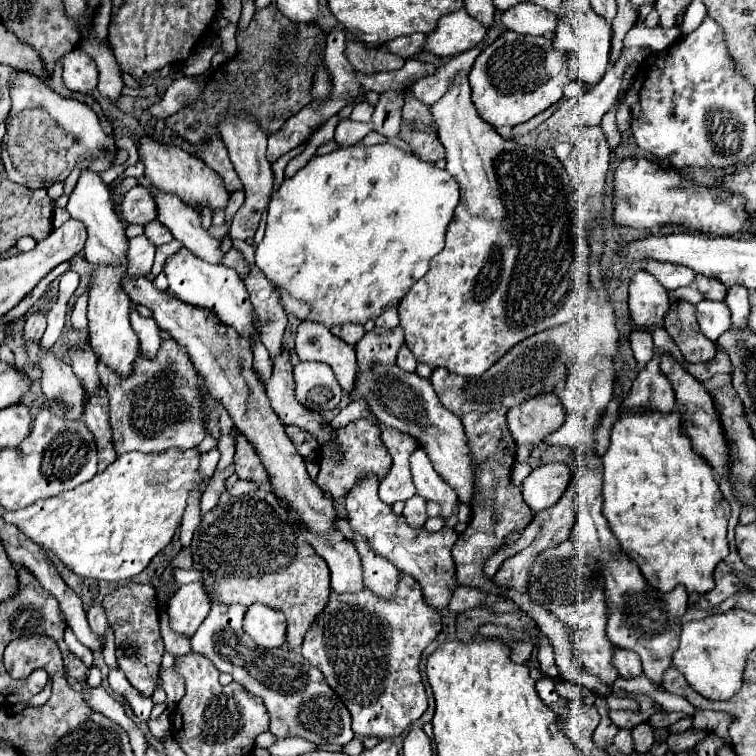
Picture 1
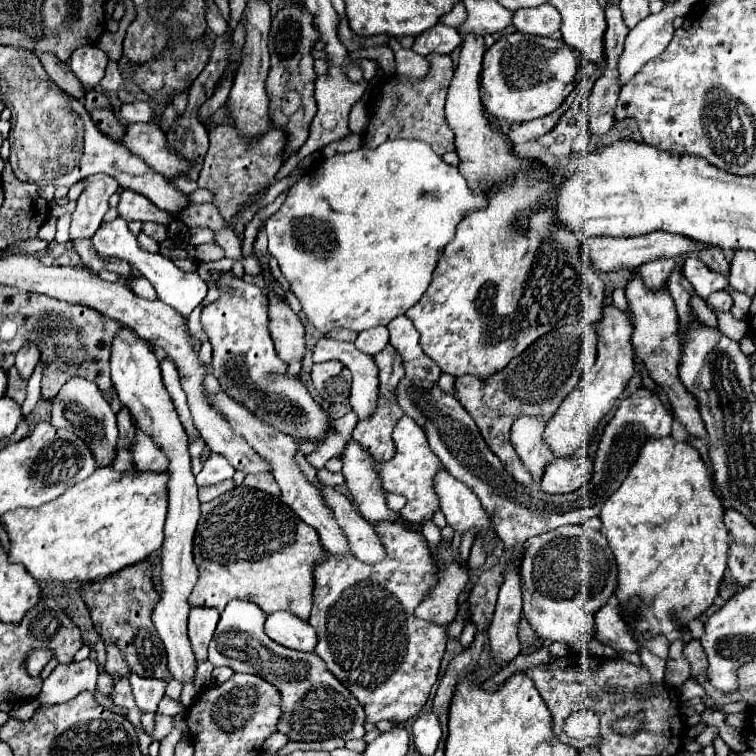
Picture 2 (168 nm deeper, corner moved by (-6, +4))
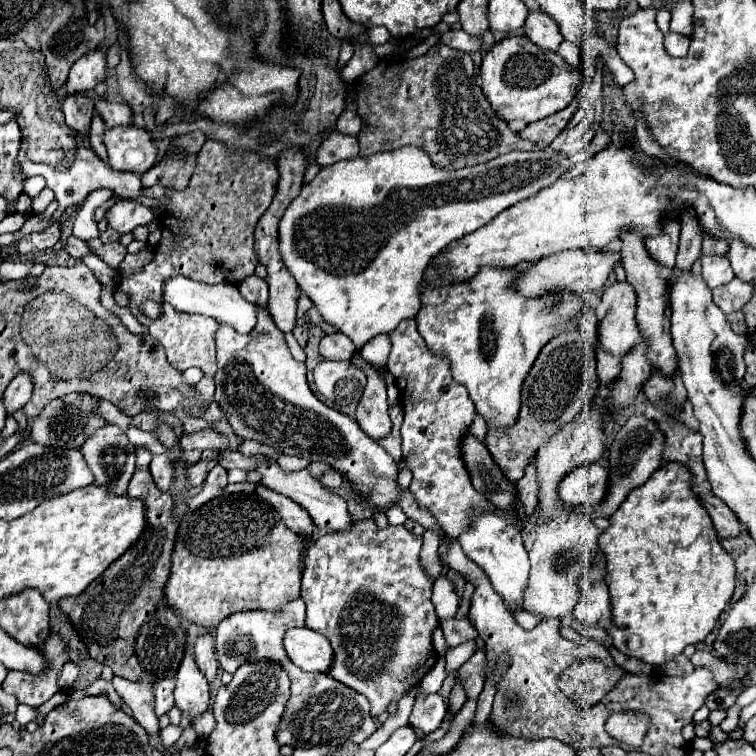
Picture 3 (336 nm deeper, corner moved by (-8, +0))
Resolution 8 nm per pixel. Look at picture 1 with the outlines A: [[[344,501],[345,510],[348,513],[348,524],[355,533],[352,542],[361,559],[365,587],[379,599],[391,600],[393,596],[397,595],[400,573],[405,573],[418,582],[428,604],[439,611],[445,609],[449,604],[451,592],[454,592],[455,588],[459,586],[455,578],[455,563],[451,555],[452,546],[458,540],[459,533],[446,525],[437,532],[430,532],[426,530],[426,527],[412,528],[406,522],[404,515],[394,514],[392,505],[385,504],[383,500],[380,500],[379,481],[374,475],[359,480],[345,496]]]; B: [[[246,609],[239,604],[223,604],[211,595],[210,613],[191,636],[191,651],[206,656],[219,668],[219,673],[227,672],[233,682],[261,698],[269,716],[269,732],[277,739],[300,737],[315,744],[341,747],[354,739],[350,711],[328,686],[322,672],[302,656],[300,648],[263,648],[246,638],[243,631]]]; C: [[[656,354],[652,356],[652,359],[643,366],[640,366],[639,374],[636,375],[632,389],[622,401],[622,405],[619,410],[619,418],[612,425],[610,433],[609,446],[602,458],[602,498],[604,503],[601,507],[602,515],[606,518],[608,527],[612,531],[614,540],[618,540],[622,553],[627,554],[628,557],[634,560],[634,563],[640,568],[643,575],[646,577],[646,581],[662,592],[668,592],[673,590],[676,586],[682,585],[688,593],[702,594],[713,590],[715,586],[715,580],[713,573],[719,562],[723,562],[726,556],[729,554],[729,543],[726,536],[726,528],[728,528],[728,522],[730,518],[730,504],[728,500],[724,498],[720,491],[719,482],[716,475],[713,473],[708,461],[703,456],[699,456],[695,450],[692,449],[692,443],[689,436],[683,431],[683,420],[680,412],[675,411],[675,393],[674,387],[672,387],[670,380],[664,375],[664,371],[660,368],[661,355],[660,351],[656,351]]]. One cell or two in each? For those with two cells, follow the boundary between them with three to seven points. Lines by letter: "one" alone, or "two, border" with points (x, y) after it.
A: two, border (355, 535), (359, 534), (372, 551), (390, 561), (401, 572)
B: one
C: two, border (674, 411), (664, 412), (651, 407), (638, 407), (625, 410), (620, 414)

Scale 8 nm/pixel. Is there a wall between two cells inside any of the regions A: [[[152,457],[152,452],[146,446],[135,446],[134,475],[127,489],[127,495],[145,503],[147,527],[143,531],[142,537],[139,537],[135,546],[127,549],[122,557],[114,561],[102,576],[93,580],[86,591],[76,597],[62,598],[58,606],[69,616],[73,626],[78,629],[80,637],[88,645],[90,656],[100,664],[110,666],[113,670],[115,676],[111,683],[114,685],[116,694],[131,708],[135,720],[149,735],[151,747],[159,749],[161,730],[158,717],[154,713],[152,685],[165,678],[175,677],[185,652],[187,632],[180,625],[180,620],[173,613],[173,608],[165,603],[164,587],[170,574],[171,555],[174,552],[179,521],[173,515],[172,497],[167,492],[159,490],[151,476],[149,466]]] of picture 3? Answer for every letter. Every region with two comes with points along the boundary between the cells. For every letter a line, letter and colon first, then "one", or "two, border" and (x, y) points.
A: two, border (115, 675), (121, 675), (134, 680), (149, 680), (152, 683)

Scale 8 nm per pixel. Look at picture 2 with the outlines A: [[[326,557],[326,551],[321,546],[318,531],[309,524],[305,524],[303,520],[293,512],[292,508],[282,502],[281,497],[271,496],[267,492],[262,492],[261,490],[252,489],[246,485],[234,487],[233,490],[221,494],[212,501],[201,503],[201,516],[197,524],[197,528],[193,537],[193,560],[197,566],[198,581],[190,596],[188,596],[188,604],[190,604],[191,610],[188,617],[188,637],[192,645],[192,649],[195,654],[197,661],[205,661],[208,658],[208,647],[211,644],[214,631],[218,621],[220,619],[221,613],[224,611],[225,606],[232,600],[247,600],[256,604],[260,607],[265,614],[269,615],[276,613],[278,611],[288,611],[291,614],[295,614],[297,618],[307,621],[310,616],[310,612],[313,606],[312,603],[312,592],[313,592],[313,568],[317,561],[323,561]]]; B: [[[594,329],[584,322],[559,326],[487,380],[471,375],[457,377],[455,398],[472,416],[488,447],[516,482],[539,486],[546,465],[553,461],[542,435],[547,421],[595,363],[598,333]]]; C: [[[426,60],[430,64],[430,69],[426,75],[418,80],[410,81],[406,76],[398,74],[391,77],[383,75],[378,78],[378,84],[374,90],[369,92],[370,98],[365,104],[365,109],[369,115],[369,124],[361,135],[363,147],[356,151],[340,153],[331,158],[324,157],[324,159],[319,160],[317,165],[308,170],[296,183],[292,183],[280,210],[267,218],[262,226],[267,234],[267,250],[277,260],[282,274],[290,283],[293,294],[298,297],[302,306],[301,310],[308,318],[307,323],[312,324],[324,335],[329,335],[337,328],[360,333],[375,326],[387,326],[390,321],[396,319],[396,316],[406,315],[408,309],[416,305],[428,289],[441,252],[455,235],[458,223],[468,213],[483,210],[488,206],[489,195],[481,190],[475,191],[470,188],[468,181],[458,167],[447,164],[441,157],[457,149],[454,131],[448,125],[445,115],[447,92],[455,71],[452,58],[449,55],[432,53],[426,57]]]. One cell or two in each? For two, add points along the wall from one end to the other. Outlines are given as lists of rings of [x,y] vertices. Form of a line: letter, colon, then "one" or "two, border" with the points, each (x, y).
A: two, border (191, 607), (214, 607), (220, 613)
B: two, border (546, 421), (536, 416), (519, 416), (510, 429), (511, 446), (531, 476), (533, 485)
C: two, border (363, 147), (376, 147), (383, 141), (390, 139), (414, 138), (426, 142), (440, 156)

